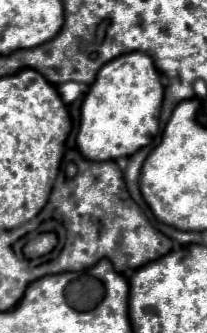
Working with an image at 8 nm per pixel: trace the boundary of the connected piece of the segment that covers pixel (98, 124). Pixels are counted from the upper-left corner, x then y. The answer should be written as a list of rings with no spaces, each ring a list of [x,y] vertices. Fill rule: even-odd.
[[[132,51],[108,61],[82,103],[80,131],[76,137],[78,151],[86,159],[112,159],[130,157],[138,149],[146,147],[160,129],[160,105],[162,105],[162,83],[152,59],[142,51]]]

